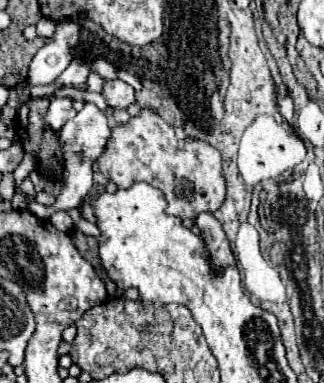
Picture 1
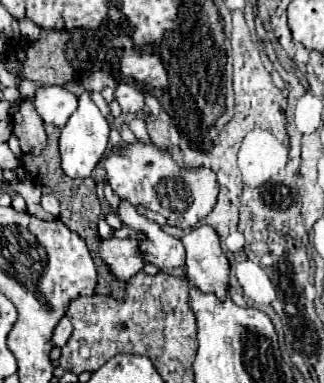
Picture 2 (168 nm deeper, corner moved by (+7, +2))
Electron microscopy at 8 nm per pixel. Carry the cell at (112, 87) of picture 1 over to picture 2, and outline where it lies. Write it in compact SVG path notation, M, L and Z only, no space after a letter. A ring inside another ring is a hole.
M117 82L115 100L119 102L123 114L143 114L143 108L145 108L143 94L135 86L129 86L125 82Z

